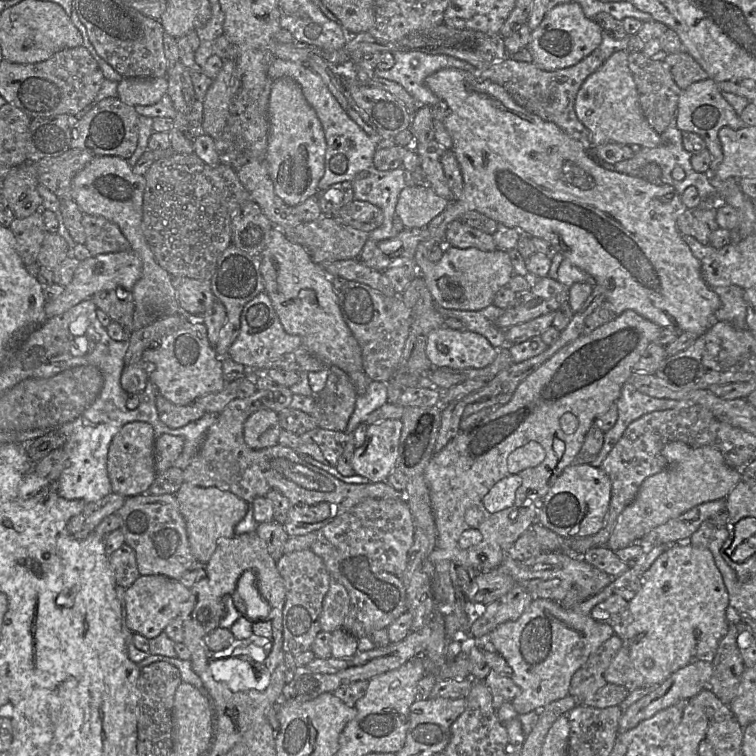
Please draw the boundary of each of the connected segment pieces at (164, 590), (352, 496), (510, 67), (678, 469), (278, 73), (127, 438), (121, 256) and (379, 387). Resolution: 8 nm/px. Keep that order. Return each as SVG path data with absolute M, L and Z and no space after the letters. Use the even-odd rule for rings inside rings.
M160 574L140 575L125 591L127 627L133 633L151 640L164 632L166 626L180 616L182 605L189 596L190 589L177 579Z
M274 385L266 390L258 390L248 398L236 398L231 401L217 415L216 421L205 434L197 453L183 470L184 481L195 486L217 487L223 491L229 491L249 504L256 497L266 496L272 489L280 491L290 502L288 515L283 524L289 537L316 532L365 499L397 499L404 495L395 490L387 481L362 485L345 483L302 460L296 450L279 443L264 449L251 449L244 440L245 421L250 415L262 409L279 413L290 407L292 398L290 388ZM320 502L331 504L330 517L314 524L302 522L301 508Z
M598 48L577 64L553 71L543 70L534 62L520 62L507 57L477 70L475 76L478 80L489 80L500 85L515 103L543 120L555 123L586 151L592 151L590 131L579 121L575 113L574 104L576 95L583 82L602 63L603 59L599 54Z
M672 441L663 447L662 455L667 463L665 469L645 478L634 500L619 514L606 545L612 551L639 543L655 527L665 524L701 503L725 499L741 478L741 470L727 465L720 451L711 446L691 447L684 442Z
M274 58L268 68L268 77L273 81L283 77L296 81L300 85L305 99L315 110L321 122L327 149L325 154L325 173L319 181L319 190L327 189L336 183L350 182L354 192L354 200L369 202L382 210L383 223L379 228L369 233L369 237L359 256L361 261L368 260L372 257L373 251L380 241L399 235L398 231L393 227L393 219L396 214L399 195L407 186L407 171L402 167L395 170L380 171L374 166L373 157L377 149L379 149L378 138L372 138L348 116L321 77L307 64ZM338 154L343 154L348 159L348 169L344 174L335 174L330 165L332 158Z
M142 421L125 424L113 437L107 456L107 472L113 493L126 498L148 493L148 489L156 477L154 467L155 438L152 425Z
M132 249L116 253L105 253L81 261L74 273L74 277L63 293L53 301L45 304L46 319L60 315L80 302L92 299L94 294L103 290L123 288L132 290L142 276L143 264L139 256Z
M371 381L364 394L358 395L356 407L351 415L345 433L352 434L374 411L388 403L387 383Z

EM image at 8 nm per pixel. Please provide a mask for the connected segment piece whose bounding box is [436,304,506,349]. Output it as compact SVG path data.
M494 304L479 311L445 309L439 305L436 305L436 309L445 319L456 318L463 324L464 329L484 336L496 349L506 345L504 330L495 324L495 321L504 314L505 310Z

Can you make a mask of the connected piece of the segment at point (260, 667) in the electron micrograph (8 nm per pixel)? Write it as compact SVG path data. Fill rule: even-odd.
M251 634L246 639L234 639L233 643L225 650L220 652L211 652L211 658L227 658L238 653L242 656L236 656L247 660L253 665L258 673L265 673L265 659L269 652L261 650L262 646L267 646L269 640L266 637Z

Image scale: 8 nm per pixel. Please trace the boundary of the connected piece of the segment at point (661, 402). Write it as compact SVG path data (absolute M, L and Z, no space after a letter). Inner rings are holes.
M628 382L623 385L621 394L615 403L618 409L618 418L615 425L604 434L603 446L596 458L590 463L594 467L602 465L607 454L631 422L654 411L681 409L693 405L690 401L651 397L639 392Z

